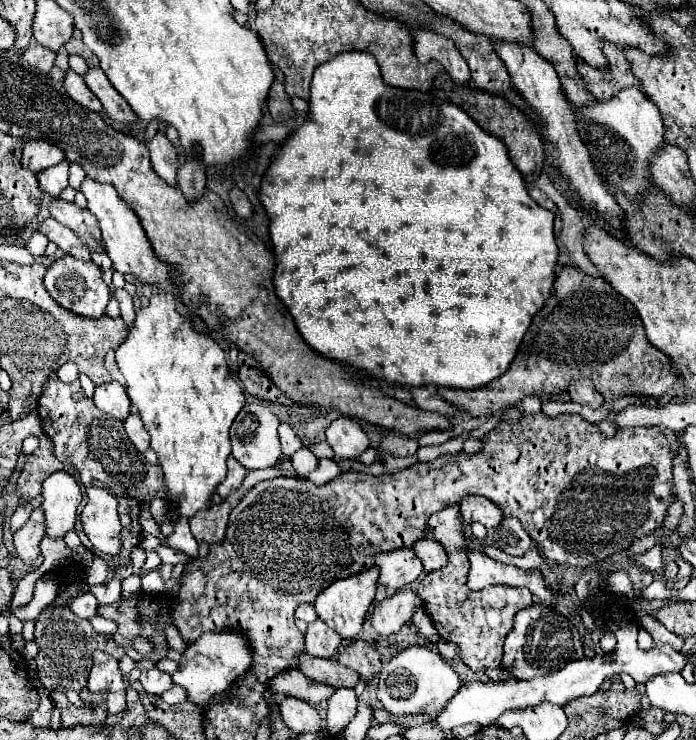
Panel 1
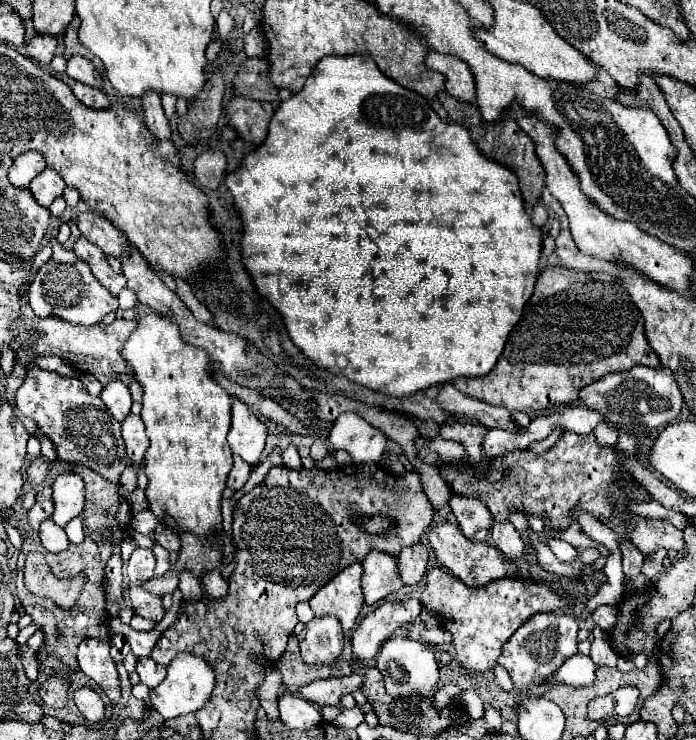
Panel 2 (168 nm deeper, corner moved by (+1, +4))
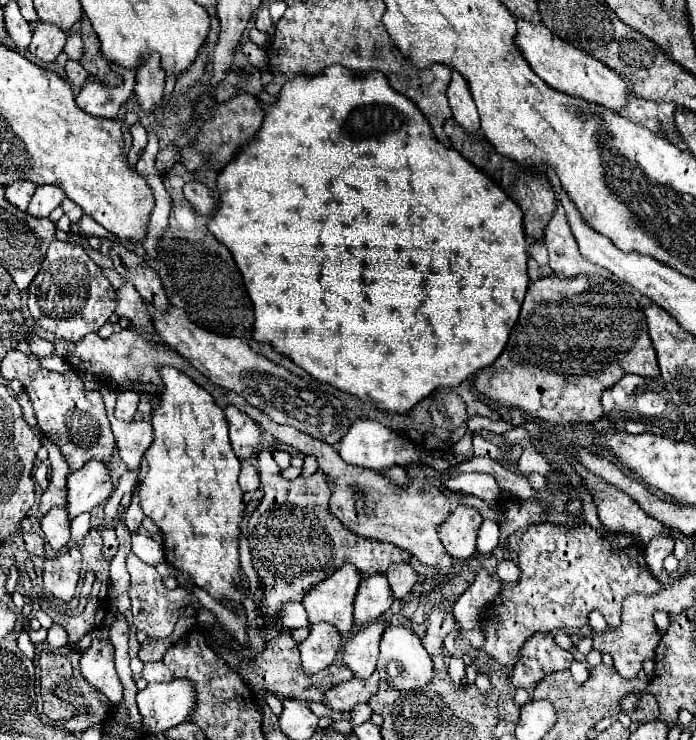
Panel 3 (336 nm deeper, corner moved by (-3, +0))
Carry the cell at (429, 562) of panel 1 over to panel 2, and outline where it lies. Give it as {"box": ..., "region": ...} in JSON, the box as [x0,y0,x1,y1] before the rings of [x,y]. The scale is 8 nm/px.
{"box":[398,542,430,586],"region":[[[420,542],[414,546],[408,546],[406,550],[398,554],[398,570],[400,570],[400,578],[404,586],[412,586],[420,582],[420,578],[426,572],[428,560],[430,560],[430,552]]]}

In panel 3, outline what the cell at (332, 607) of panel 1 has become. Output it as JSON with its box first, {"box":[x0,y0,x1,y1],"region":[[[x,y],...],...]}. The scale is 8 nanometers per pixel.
{"box":[302,564,362,636],"region":[[[346,564],[330,578],[326,578],[326,582],[314,586],[314,590],[310,590],[310,594],[306,594],[306,598],[302,600],[310,624],[324,620],[334,624],[342,636],[348,636],[354,626],[354,598],[360,580],[362,574],[358,572],[358,568]]]}

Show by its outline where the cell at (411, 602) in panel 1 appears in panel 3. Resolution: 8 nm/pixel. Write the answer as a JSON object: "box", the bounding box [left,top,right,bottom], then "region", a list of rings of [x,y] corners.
{"box":[342,618,390,678],"region":[[[378,618],[376,622],[372,622],[366,628],[362,628],[356,636],[352,636],[342,646],[344,664],[350,670],[354,670],[354,674],[358,678],[370,678],[370,674],[376,670],[380,638],[382,638],[382,632],[388,626],[390,626],[390,620]]]}

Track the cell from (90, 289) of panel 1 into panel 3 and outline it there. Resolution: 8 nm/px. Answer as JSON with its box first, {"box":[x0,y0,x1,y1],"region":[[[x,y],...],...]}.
{"box":[28,240,114,342],"region":[[[54,240],[54,242],[50,242],[42,268],[38,270],[36,278],[32,280],[32,284],[28,288],[28,310],[30,310],[32,318],[44,330],[56,334],[58,338],[76,342],[90,332],[98,332],[108,322],[108,318],[114,314],[114,288],[108,282],[108,278],[100,272],[100,268],[90,260],[90,256],[86,254],[86,250],[82,246]]]}

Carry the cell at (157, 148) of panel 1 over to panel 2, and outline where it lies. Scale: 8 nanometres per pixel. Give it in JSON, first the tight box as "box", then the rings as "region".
{"box":[142,94,170,140],"region":[[[144,94],[142,96],[142,108],[144,108],[144,120],[148,130],[162,140],[170,140],[170,126],[168,126],[168,118],[164,116],[162,104],[160,104],[160,94]]]}

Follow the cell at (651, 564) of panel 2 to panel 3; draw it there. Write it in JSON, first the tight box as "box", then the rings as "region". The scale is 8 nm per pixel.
{"box":[646,538,674,578],"region":[[[652,538],[650,546],[646,548],[646,566],[654,578],[662,574],[662,562],[666,556],[672,554],[674,538]]]}

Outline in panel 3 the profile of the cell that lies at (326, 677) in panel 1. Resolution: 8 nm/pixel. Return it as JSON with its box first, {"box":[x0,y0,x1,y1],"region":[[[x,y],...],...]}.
{"box":[210,628,354,702],"region":[[[282,628],[280,630],[280,636],[272,638],[266,642],[266,648],[264,652],[254,660],[256,664],[256,670],[254,670],[254,664],[250,664],[250,660],[246,660],[246,656],[242,654],[230,654],[226,648],[218,646],[212,638],[210,638],[210,644],[218,650],[218,654],[232,666],[238,670],[238,674],[244,678],[244,682],[248,682],[248,686],[252,686],[252,690],[260,690],[260,688],[266,688],[270,692],[274,692],[278,698],[296,698],[296,700],[312,700],[312,702],[322,702],[322,694],[334,686],[334,684],[340,684],[340,682],[346,682],[354,676],[352,670],[348,670],[348,666],[344,664],[330,664],[328,668],[320,670],[318,674],[314,676],[306,676],[302,672],[302,666],[300,666],[300,658],[298,658],[298,646],[292,638],[292,630],[290,628]]]}

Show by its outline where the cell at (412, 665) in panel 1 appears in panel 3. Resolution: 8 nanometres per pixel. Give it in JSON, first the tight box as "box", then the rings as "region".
{"box":[376,626,432,690],"region":[[[388,626],[386,632],[382,634],[380,658],[378,658],[376,670],[380,672],[380,678],[386,680],[396,690],[424,688],[432,680],[432,660],[428,652],[424,650],[420,638],[404,626]]]}

